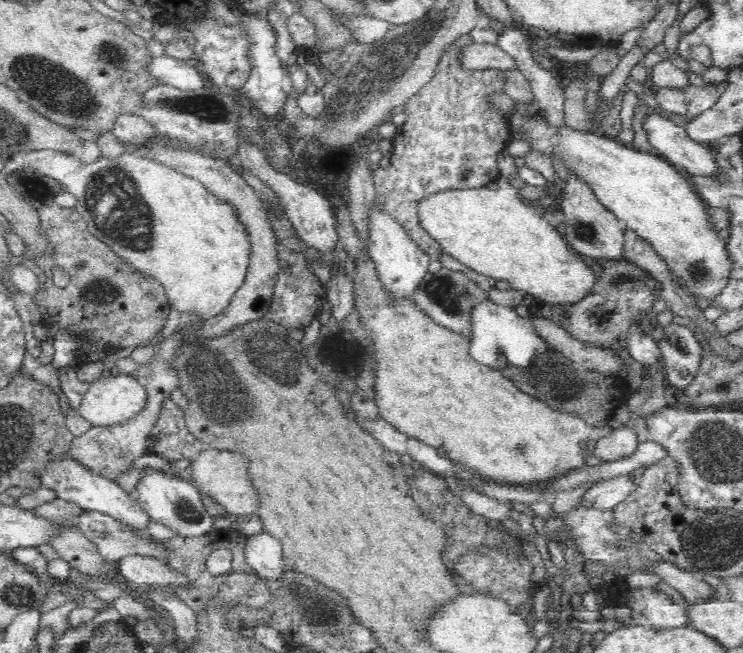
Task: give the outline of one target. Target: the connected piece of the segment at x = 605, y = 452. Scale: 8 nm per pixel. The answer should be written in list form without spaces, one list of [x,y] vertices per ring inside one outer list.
[[[620,426],[595,442],[591,454],[604,461],[616,462],[638,450],[638,432],[634,426]]]

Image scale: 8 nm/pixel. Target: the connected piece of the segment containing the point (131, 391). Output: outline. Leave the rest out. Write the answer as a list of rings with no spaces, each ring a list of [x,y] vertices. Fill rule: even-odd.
[[[111,371],[110,376],[98,376],[90,382],[80,402],[79,414],[93,426],[114,426],[133,417],[146,404],[146,389],[134,375]]]

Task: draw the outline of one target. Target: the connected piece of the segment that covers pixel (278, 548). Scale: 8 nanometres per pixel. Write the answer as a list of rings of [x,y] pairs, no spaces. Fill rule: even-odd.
[[[268,532],[256,534],[256,536],[247,536],[246,540],[246,559],[252,565],[256,574],[268,583],[284,580],[286,570],[284,549],[282,541],[272,536]]]

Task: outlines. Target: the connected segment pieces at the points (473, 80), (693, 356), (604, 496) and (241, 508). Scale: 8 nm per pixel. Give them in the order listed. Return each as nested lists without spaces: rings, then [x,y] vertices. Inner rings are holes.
[[[469,33],[461,34],[443,50],[430,82],[403,104],[406,121],[392,138],[394,152],[390,158],[390,166],[377,166],[372,169],[380,213],[391,217],[402,226],[411,240],[426,252],[432,261],[440,260],[445,252],[442,245],[422,227],[419,218],[420,202],[450,190],[482,189],[488,183],[501,179],[499,157],[508,149],[513,139],[512,123],[508,119],[510,115],[490,102],[490,96],[505,92],[506,71],[496,68],[462,68],[462,52],[466,46],[474,43]]]
[[[670,323],[664,328],[664,338],[658,342],[661,350],[661,364],[671,386],[686,390],[696,378],[702,346],[694,331],[680,324]]]
[[[628,473],[594,482],[582,496],[580,505],[594,505],[611,510],[638,490],[639,478],[640,476],[632,478]]]
[[[206,447],[200,456],[193,459],[190,468],[190,482],[194,483],[200,492],[208,493],[208,496],[222,504],[229,516],[243,519],[245,515],[251,516],[259,511],[258,488],[250,478],[250,460],[244,454]]]

